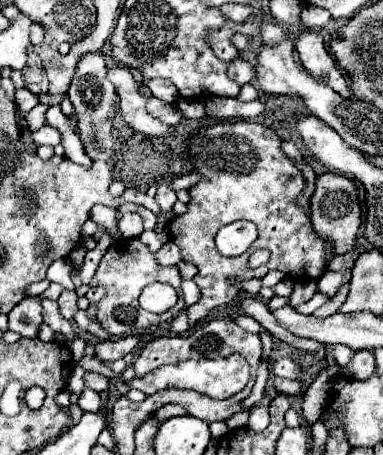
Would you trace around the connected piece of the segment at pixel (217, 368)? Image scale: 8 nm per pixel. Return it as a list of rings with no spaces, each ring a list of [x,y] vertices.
[[[234,355],[224,357],[224,359],[208,359],[208,361],[198,359],[198,361],[180,361],[176,365],[164,365],[164,367],[158,367],[156,371],[150,371],[144,377],[134,377],[134,379],[126,381],[126,385],[142,391],[144,395],[154,395],[160,389],[176,387],[176,389],[192,389],[192,391],[204,393],[212,399],[230,399],[232,395],[240,393],[250,379],[250,367],[246,363],[246,359],[242,355],[236,355],[236,369],[234,369],[234,363],[230,363],[232,357]]]

